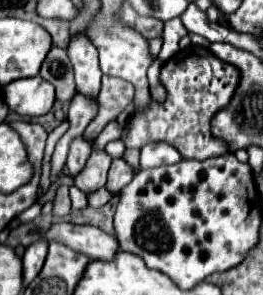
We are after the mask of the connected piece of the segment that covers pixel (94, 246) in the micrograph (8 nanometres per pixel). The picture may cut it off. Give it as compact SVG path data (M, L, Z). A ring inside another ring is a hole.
M57 223L51 229L43 231L41 235L45 241L57 239L69 245L71 249L91 257L91 259L103 259L111 261L117 251L117 239L113 235L107 235L105 231L91 227L91 225L73 225L73 223Z

